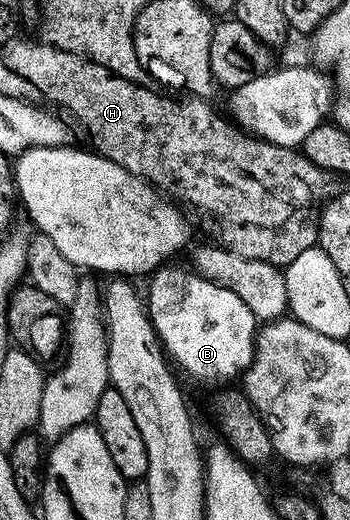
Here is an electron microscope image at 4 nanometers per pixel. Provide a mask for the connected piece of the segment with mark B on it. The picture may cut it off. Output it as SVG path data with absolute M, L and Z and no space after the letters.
M164 265L151 276L148 299L146 295L148 318L152 321L152 328L156 330L157 340L162 344L167 358L200 383L220 383L235 375L236 378L243 376L252 364L252 352L256 350L258 320L254 313L250 313L246 301L242 301L238 293L230 293L230 289L219 287L191 270L183 271L180 267L172 266Z

